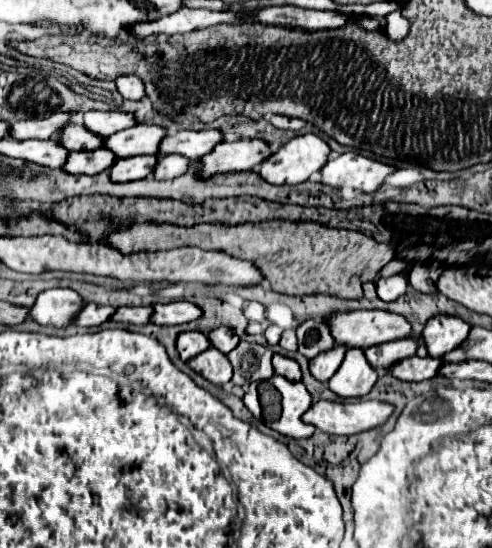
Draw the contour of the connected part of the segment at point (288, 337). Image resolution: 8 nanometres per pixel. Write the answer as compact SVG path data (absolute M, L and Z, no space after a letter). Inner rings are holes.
M292 328L284 330L282 340L280 340L280 346L282 346L284 350L288 350L288 352L296 352L296 332L294 332Z

